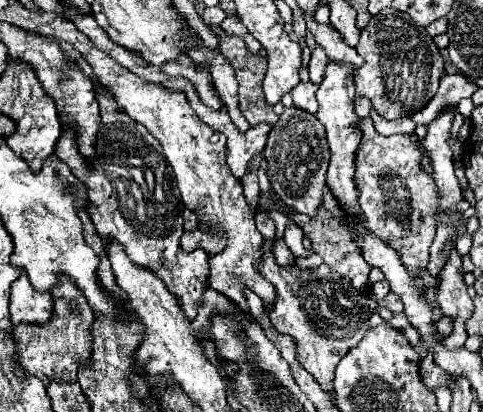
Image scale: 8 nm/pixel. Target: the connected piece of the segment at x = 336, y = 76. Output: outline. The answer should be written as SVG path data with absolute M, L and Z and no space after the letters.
M328 60L326 64L326 76L322 84L318 86L316 98L318 98L318 120L326 128L326 140L330 144L330 166L326 172L326 184L336 196L336 200L344 206L344 212L356 218L364 218L358 206L358 194L354 188L354 154L360 146L360 132L354 130L354 122L358 120L352 102L356 96L356 84L354 84L354 68L350 64L334 64L334 60Z

